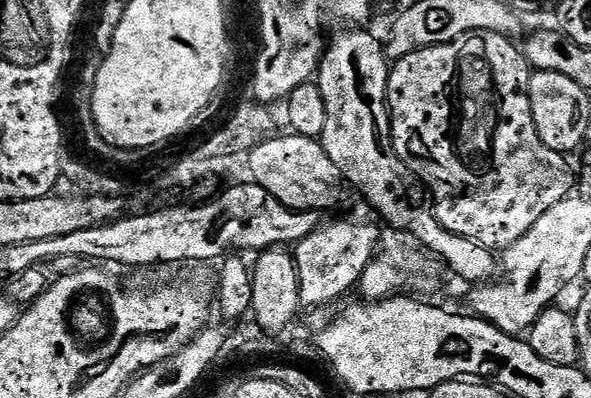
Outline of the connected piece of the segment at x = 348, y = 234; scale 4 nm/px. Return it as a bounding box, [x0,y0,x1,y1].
[294,219,380,308]

